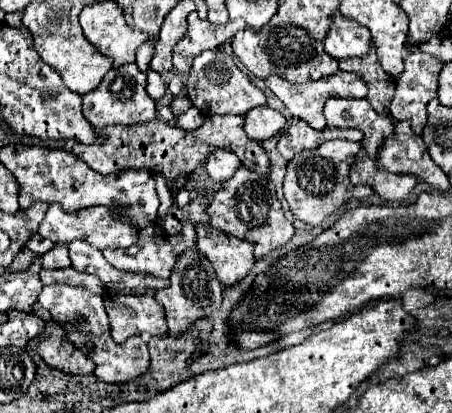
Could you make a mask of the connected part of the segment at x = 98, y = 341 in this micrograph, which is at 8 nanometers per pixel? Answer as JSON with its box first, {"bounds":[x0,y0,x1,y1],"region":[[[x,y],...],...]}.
{"bounds":[39,284,149,382],"region":[[[51,284],[45,286],[39,294],[39,304],[51,312],[51,318],[63,326],[71,342],[85,350],[87,356],[97,364],[95,376],[103,382],[129,382],[131,378],[137,378],[139,374],[147,372],[149,366],[149,352],[147,346],[127,346],[115,344],[109,334],[109,318],[103,308],[103,298],[81,288],[81,286],[67,286],[67,284]]]}

